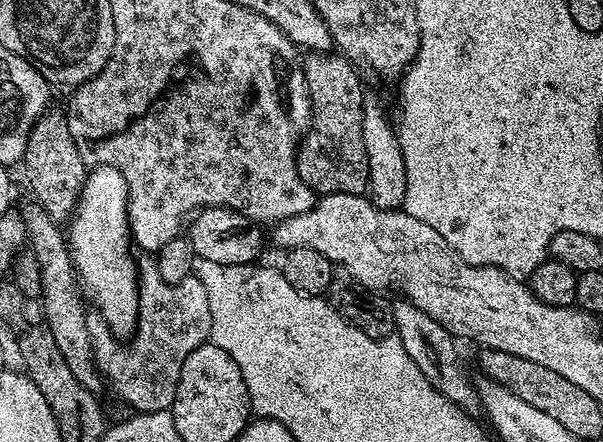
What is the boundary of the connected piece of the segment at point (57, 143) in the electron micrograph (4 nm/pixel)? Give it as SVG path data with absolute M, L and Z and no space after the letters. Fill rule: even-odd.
M49 115L38 119L29 132L23 169L25 168L29 188L34 194L34 201L40 204L55 222L61 222L68 219L76 208L80 188L85 183L87 166L68 124L63 120L57 122Z

